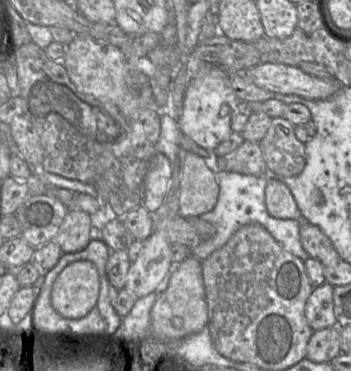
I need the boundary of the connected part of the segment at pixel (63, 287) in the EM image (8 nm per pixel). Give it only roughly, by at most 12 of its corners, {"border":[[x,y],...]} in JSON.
{"border":[[68,264],[55,279],[51,304],[79,319],[95,306],[96,266]]}

